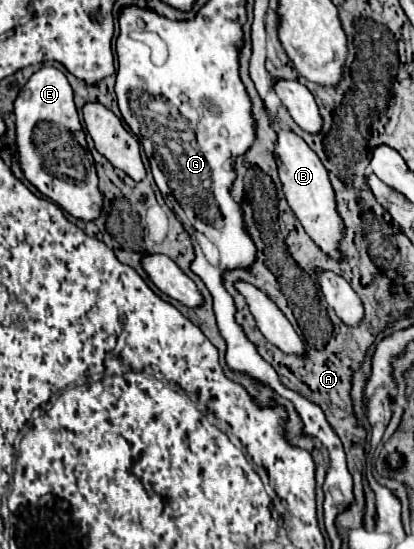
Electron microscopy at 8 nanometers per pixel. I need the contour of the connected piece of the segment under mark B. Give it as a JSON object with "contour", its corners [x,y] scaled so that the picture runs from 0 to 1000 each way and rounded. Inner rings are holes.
{"contour":[[[698,237],[674,240],[664,284],[669,284],[669,295],[674,295],[674,328],[684,335],[684,350],[688,350],[688,361],[698,368],[703,383],[713,386],[713,393],[722,397],[727,412],[751,430],[751,437],[795,470],[824,477],[829,463],[819,455],[819,444],[833,434],[833,408],[829,408],[829,397],[814,386],[809,350],[804,350],[800,332],[795,332],[790,306],[775,299],[771,284],[737,262],[737,255],[722,251],[717,244],[698,240]]]}

